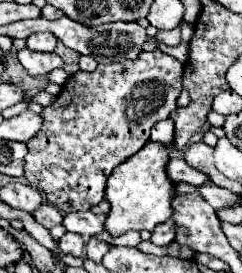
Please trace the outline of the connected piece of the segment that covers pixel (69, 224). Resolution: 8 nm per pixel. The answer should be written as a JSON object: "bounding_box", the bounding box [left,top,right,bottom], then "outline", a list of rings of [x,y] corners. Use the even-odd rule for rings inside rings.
{"bounding_box":[63,212,107,238],"outline":[[[75,212],[63,216],[63,226],[69,232],[81,234],[83,238],[97,238],[101,232],[107,232],[105,228],[105,214],[93,214],[89,212]]]}

